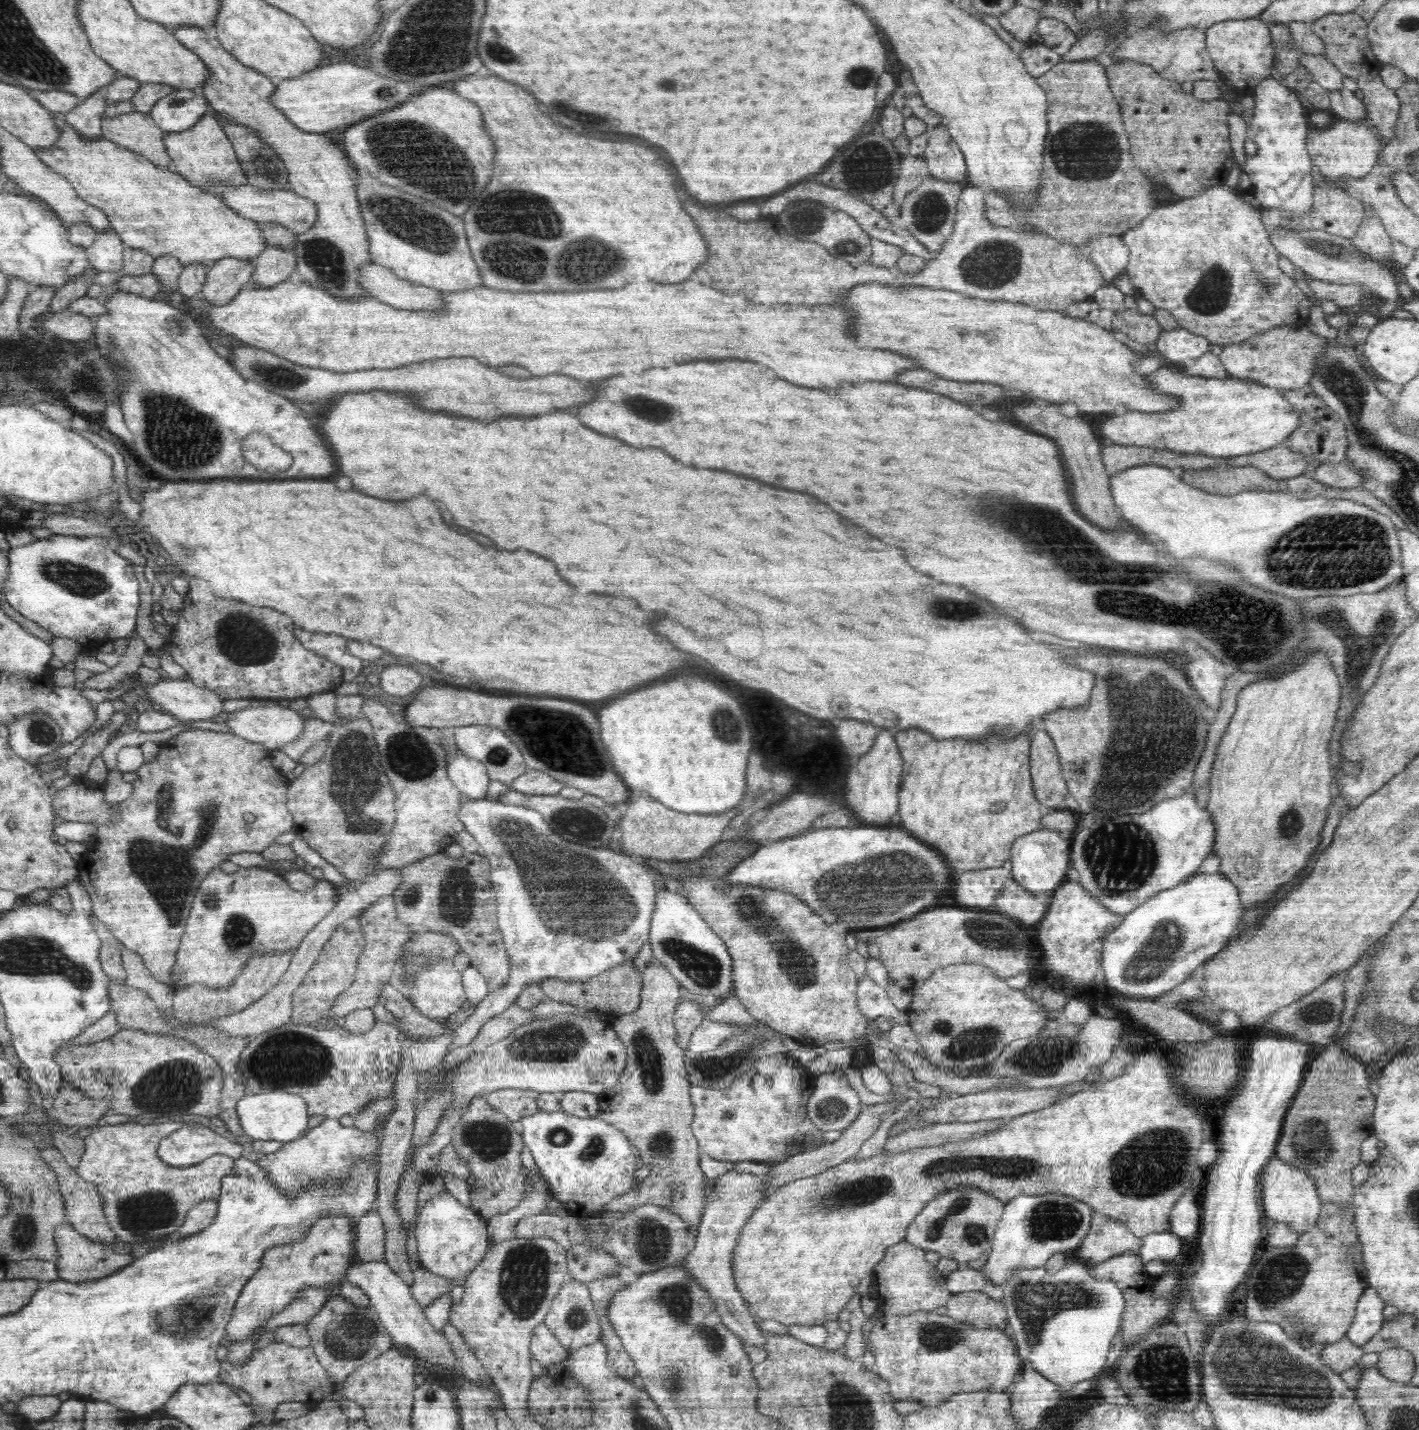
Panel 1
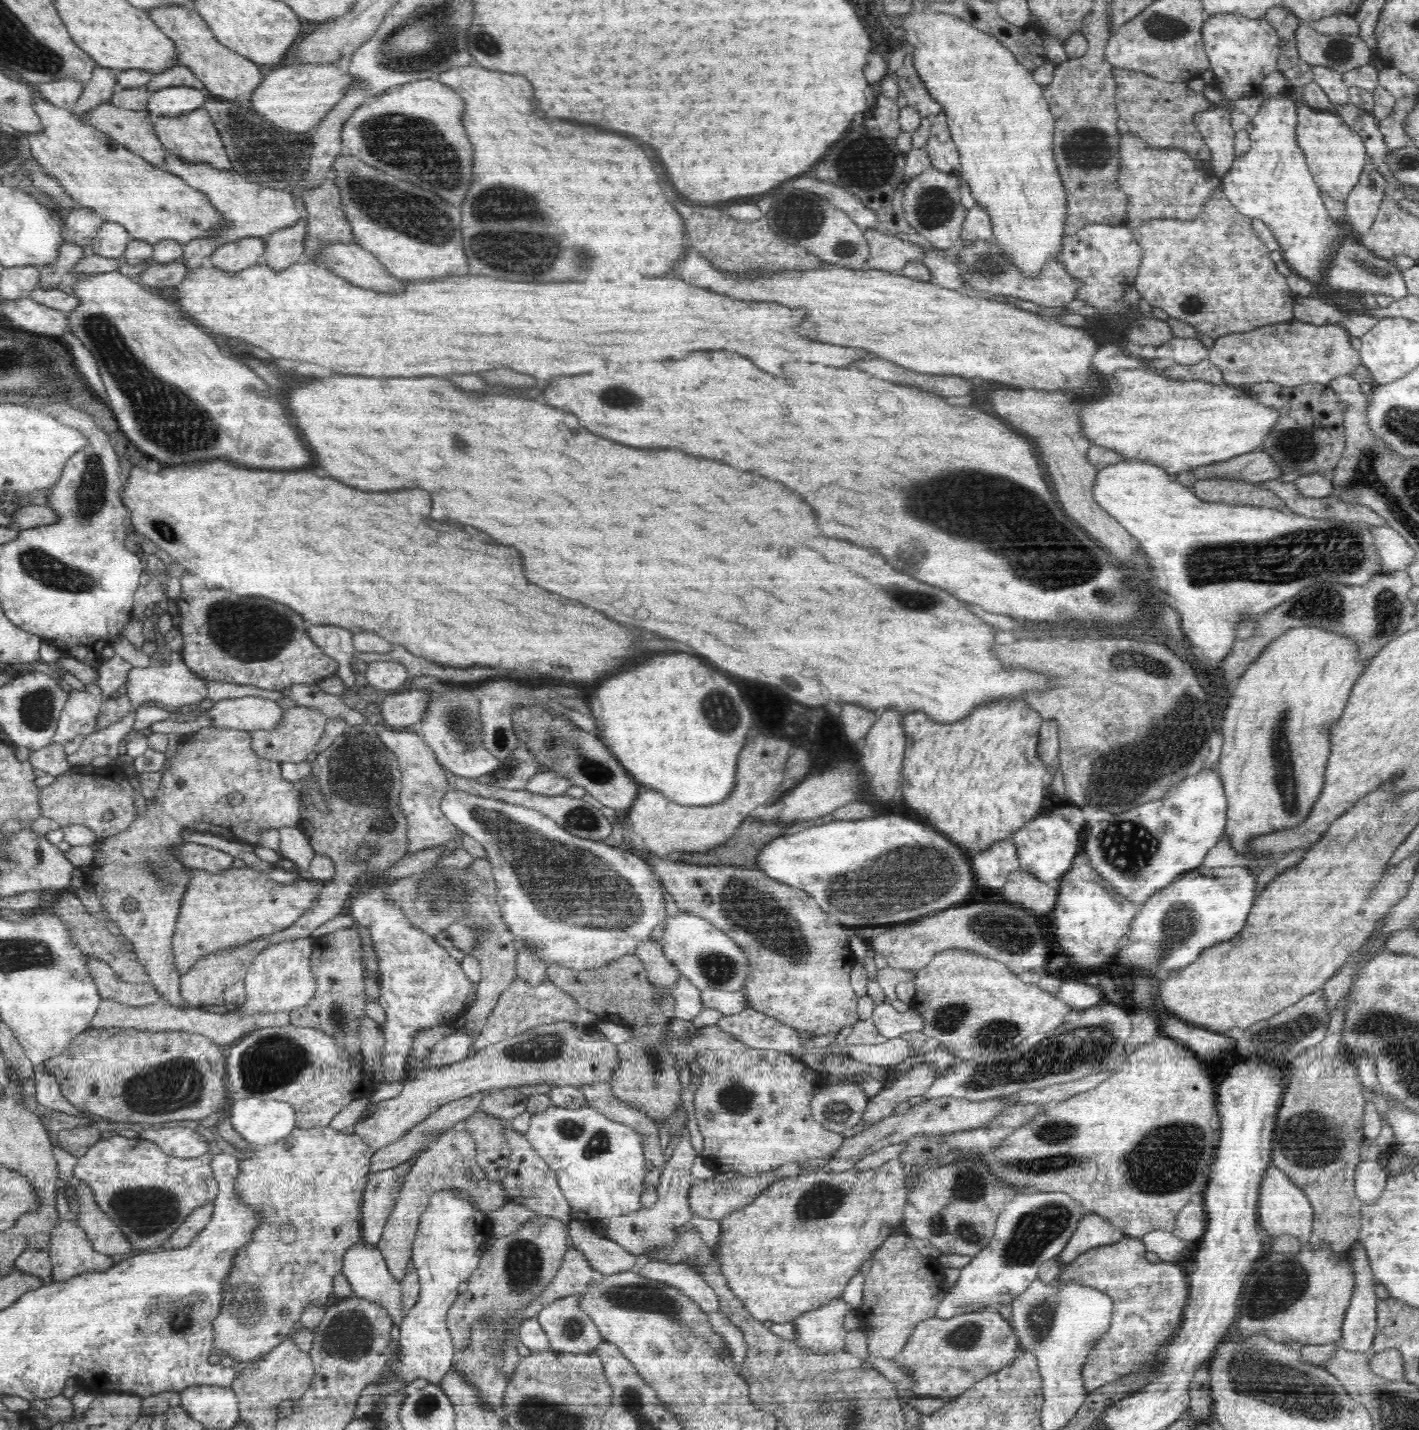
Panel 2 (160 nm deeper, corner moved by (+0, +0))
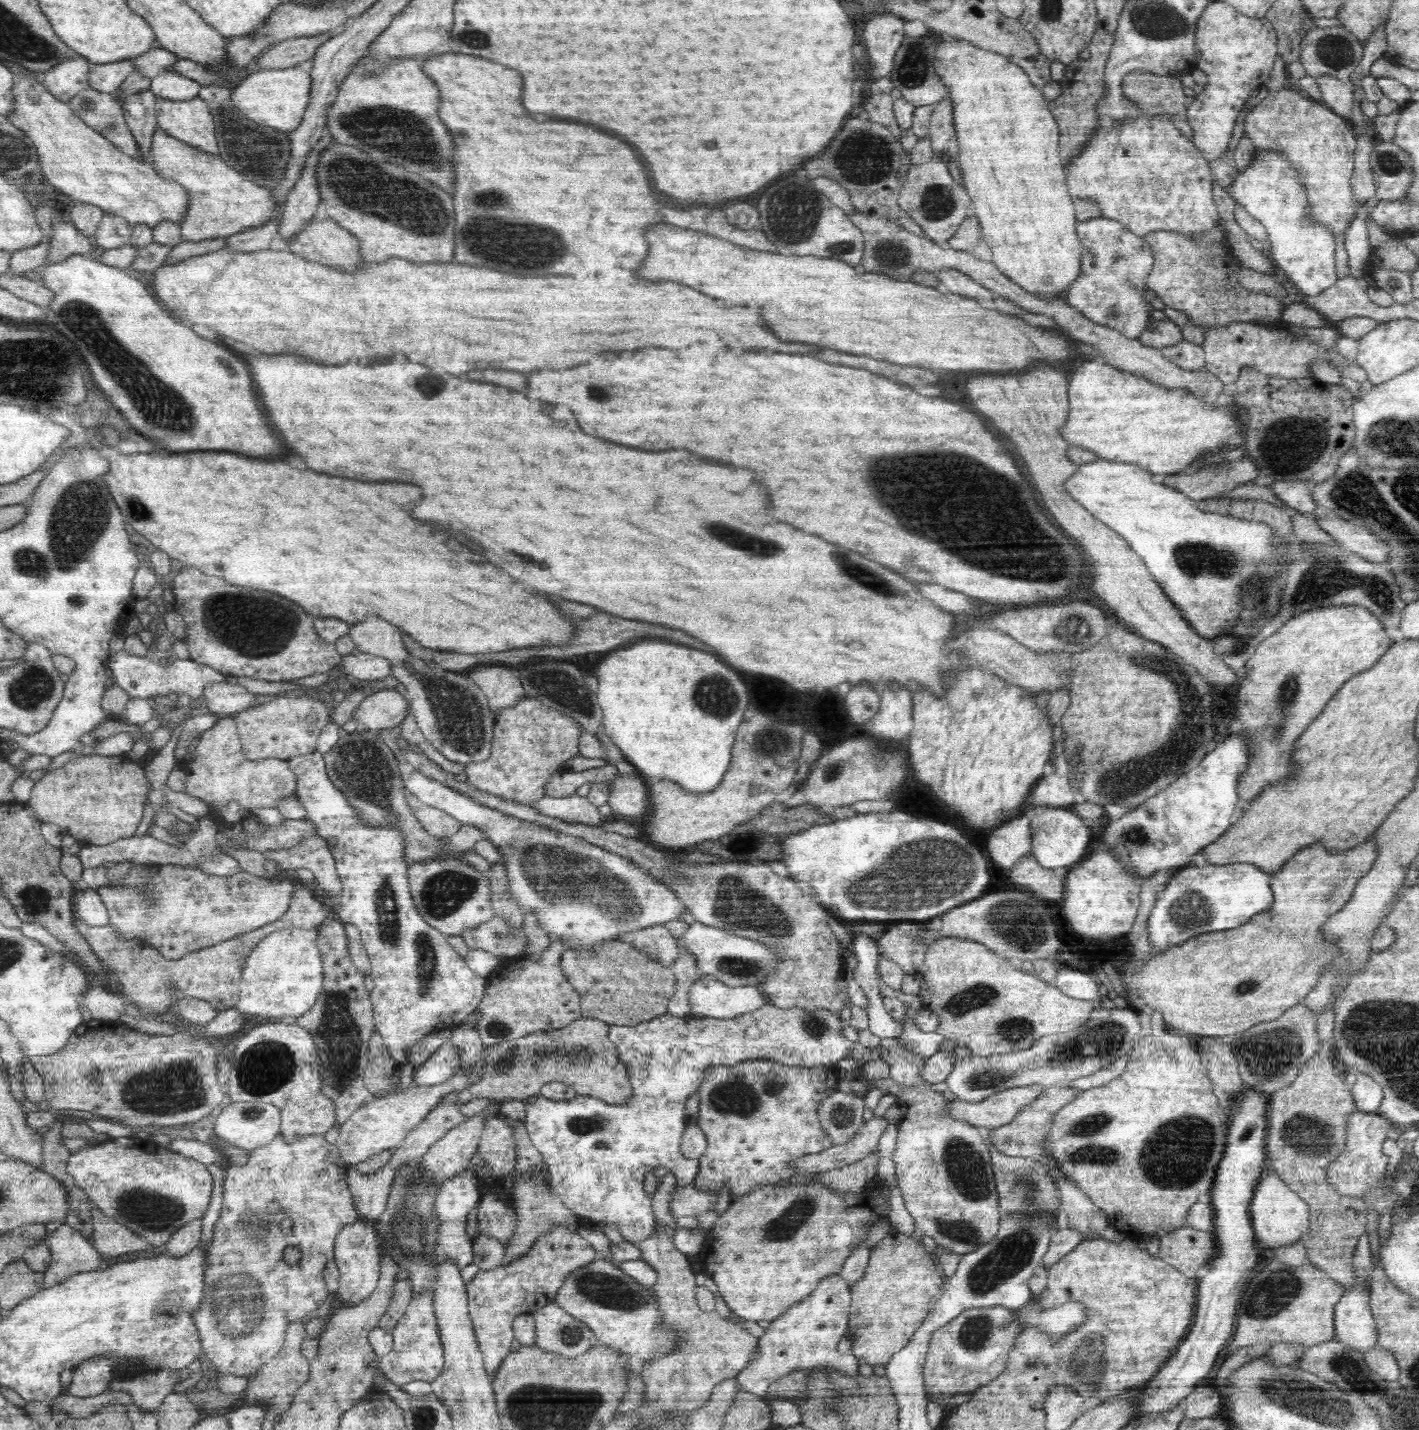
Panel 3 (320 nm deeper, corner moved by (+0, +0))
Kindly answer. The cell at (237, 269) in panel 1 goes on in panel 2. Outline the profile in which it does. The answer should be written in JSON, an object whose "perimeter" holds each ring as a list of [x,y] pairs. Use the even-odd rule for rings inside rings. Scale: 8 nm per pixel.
{"perimeter":[[[246,237],[219,246],[203,262],[204,267],[216,267],[228,273],[240,272],[262,261],[265,251],[264,237]]]}

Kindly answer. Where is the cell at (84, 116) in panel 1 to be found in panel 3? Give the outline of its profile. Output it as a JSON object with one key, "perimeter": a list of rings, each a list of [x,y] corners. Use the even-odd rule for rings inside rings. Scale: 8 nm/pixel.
{"perimeter":[[[124,59],[118,62],[109,62],[108,64],[99,64],[88,66],[88,86],[102,93],[111,93],[116,91],[125,78],[135,69],[134,59]]]}

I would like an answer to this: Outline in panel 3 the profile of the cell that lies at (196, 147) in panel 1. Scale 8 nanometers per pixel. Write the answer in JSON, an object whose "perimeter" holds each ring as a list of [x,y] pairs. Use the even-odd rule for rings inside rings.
{"perimeter":[[[157,98],[155,102],[158,128],[204,152],[218,155],[215,124],[210,107],[202,98],[189,101]]]}

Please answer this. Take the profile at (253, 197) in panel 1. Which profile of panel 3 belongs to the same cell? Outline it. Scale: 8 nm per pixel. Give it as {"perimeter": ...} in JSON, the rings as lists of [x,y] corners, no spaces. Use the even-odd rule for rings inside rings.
{"perimeter":[[[162,129],[155,130],[151,140],[150,163],[153,169],[166,180],[173,180],[186,189],[189,201],[186,214],[181,218],[181,238],[184,241],[198,242],[209,238],[232,236],[247,228],[259,227],[271,218],[282,218],[282,205],[275,202],[271,189],[258,186],[244,178],[244,175],[228,166],[219,155],[204,152],[180,139],[166,135]]]}

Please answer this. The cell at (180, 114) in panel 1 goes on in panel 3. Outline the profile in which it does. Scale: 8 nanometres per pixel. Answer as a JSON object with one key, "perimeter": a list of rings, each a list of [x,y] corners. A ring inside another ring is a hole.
{"perimeter":[[[170,68],[151,78],[150,91],[156,95],[156,98],[189,101],[191,98],[199,96],[200,89],[198,82],[180,75]]]}

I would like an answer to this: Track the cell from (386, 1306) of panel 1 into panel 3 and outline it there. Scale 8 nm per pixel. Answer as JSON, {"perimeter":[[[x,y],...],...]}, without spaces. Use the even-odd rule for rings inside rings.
{"perimeter":[[[358,1218],[340,1229],[335,1240],[333,1262],[340,1273],[337,1295],[342,1298],[345,1305],[361,1303],[375,1292],[381,1273],[381,1248],[382,1244],[374,1223]]]}

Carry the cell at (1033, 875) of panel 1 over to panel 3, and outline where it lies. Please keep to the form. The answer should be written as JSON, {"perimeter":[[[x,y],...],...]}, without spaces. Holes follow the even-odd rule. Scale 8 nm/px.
{"perimeter":[[[1068,807],[1043,808],[1033,816],[1031,823],[1032,850],[1041,866],[1056,870],[1076,865],[1086,854],[1092,840],[1091,826],[1087,826],[1080,816]]]}

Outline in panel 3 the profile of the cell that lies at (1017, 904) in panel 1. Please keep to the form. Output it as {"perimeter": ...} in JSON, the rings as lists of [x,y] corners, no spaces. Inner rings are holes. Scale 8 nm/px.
{"perimeter":[[[1027,854],[1009,870],[1015,888],[1022,888],[1044,900],[1063,900],[1065,878],[1058,878],[1055,870],[1040,865],[1036,857]]]}

